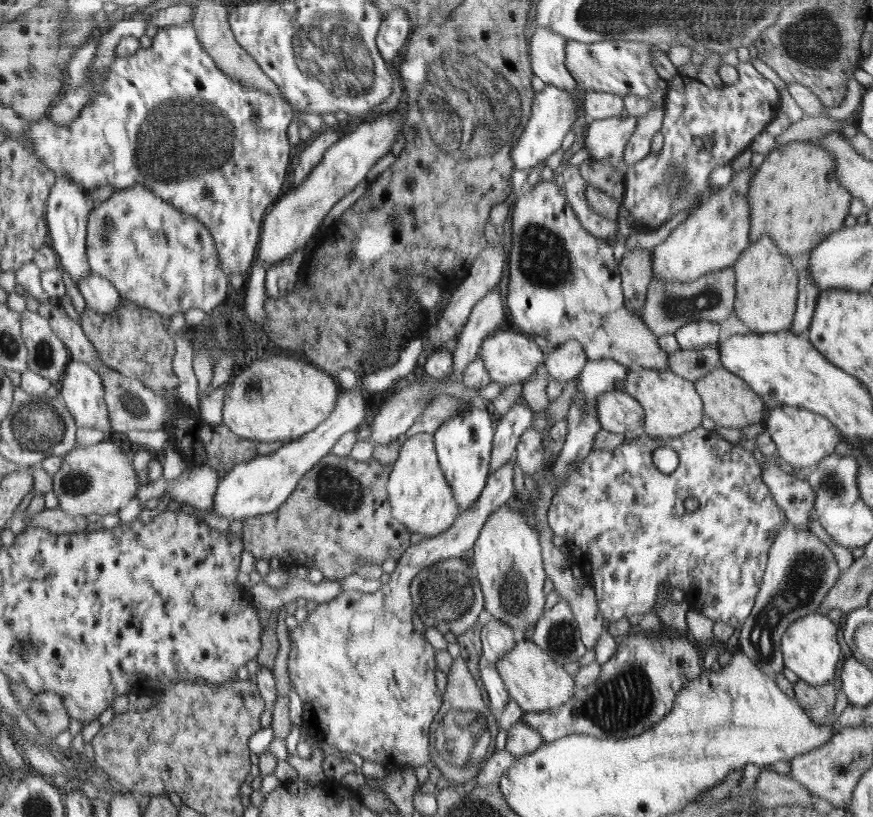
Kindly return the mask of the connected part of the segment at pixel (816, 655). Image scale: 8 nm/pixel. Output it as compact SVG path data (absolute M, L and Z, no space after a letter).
M808 614L796 619L785 630L781 638L781 651L785 668L790 668L799 680L811 685L824 685L833 681L836 666L840 660L840 645L838 644L838 631L827 615Z

